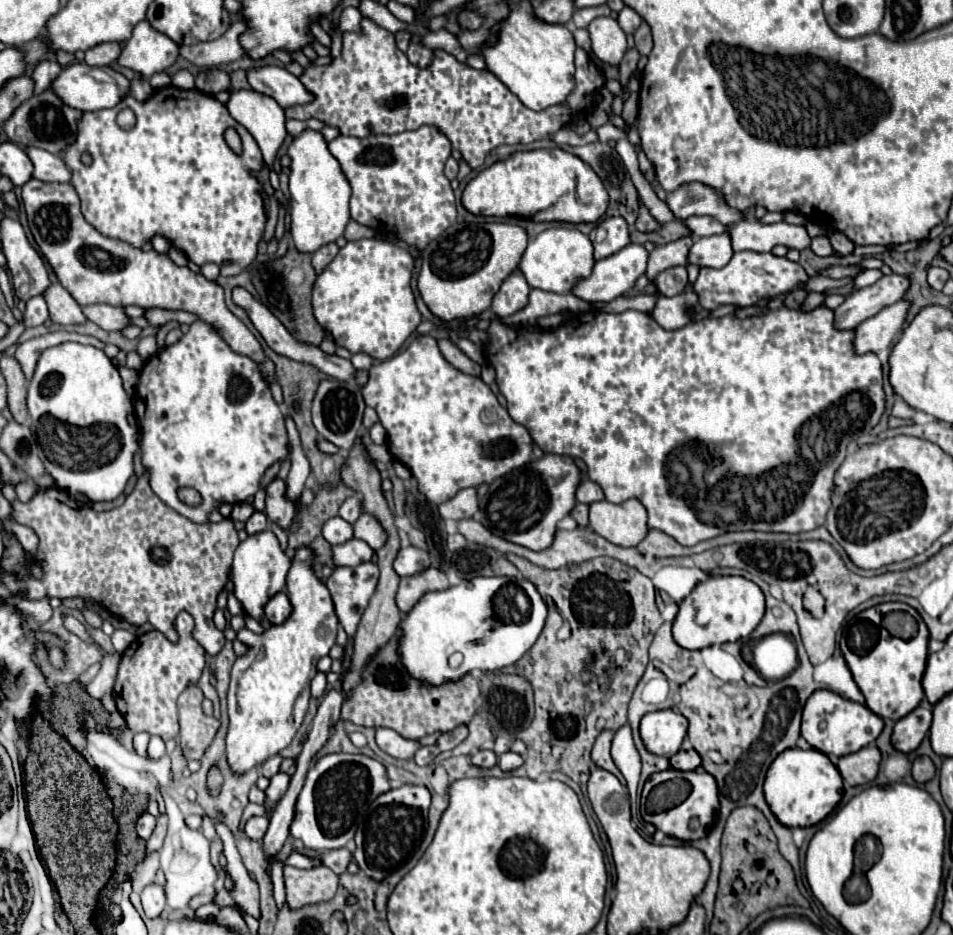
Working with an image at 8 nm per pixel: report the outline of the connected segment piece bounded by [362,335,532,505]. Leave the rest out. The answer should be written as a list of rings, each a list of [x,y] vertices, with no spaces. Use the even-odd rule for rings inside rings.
[[[430,335],[416,337],[404,351],[372,365],[362,395],[366,405],[376,409],[380,423],[386,429],[390,455],[410,469],[412,477],[416,477],[418,481],[420,493],[424,493],[426,499],[436,505],[452,499],[462,489],[492,483],[494,479],[532,461],[532,437],[526,431],[526,427],[518,425],[508,415],[508,411],[500,407],[492,389],[480,377],[466,375],[458,371],[454,365],[450,365],[442,357],[436,339]],[[484,409],[494,409],[496,413],[494,425],[484,423],[482,419]]]

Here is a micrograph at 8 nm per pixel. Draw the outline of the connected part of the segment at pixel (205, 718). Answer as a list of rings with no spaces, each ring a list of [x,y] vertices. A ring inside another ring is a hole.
[[[190,685],[178,697],[180,711],[180,747],[188,761],[200,759],[206,747],[212,743],[220,721],[212,717],[212,703],[204,699],[198,685]],[[204,707],[204,711],[202,711]]]

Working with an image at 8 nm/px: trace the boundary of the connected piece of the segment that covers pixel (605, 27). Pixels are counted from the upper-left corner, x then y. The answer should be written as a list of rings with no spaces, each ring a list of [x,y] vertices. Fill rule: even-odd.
[[[598,17],[588,25],[592,37],[594,55],[610,65],[618,65],[626,53],[626,33],[620,29],[616,19]]]

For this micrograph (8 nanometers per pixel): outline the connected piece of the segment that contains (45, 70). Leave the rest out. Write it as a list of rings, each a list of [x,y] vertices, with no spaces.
[[[44,59],[42,63],[36,65],[32,79],[36,83],[36,93],[42,93],[44,89],[50,89],[52,79],[56,79],[56,75],[62,71],[62,65],[54,59]]]

